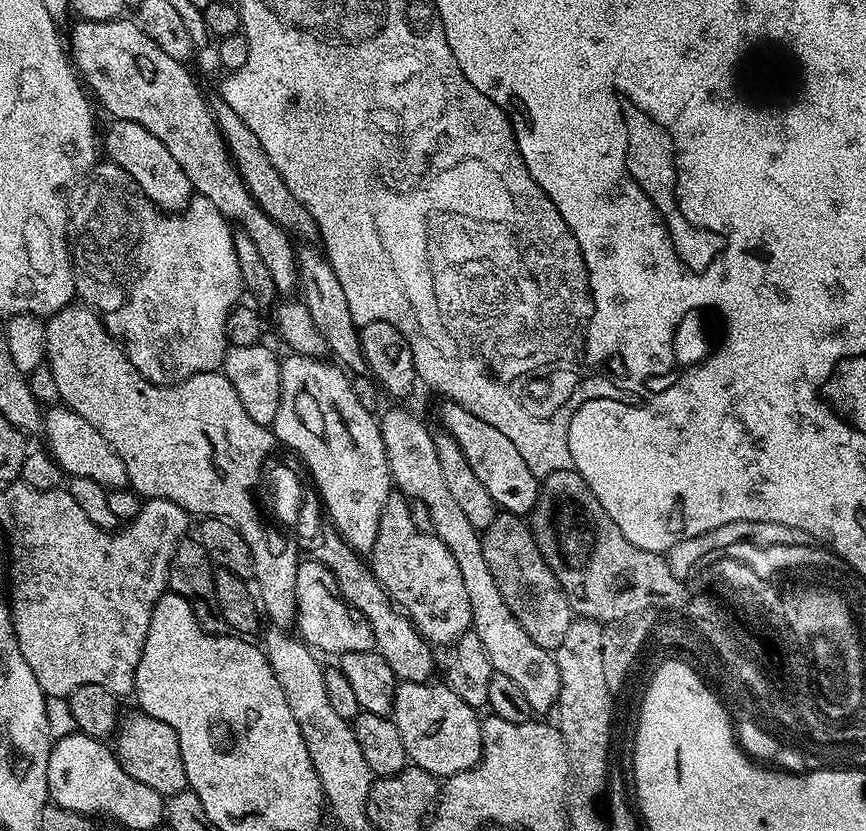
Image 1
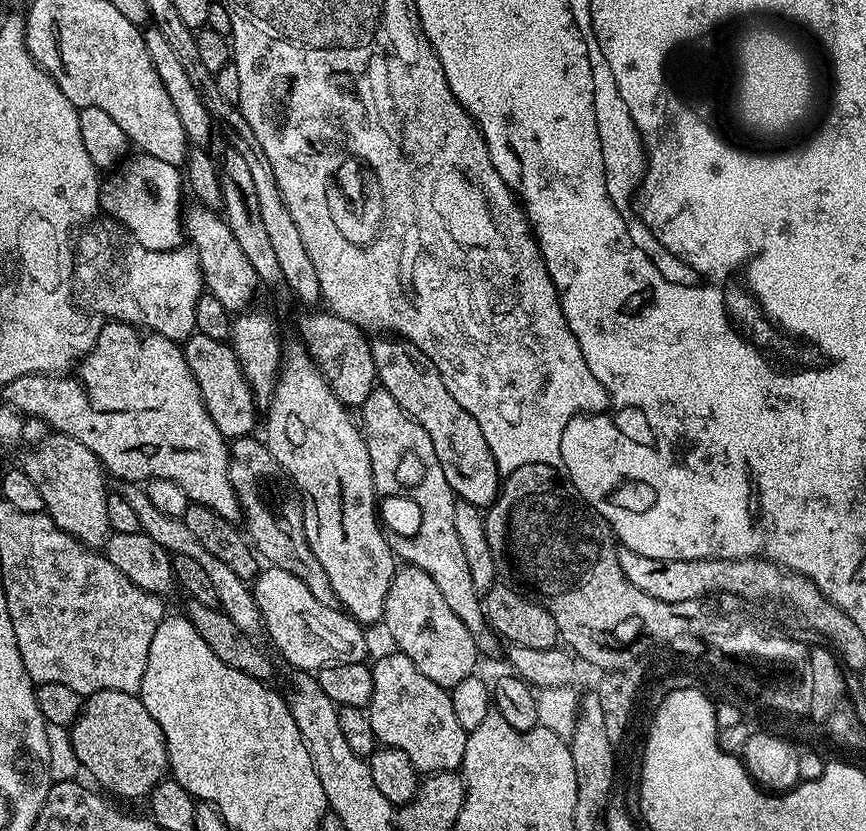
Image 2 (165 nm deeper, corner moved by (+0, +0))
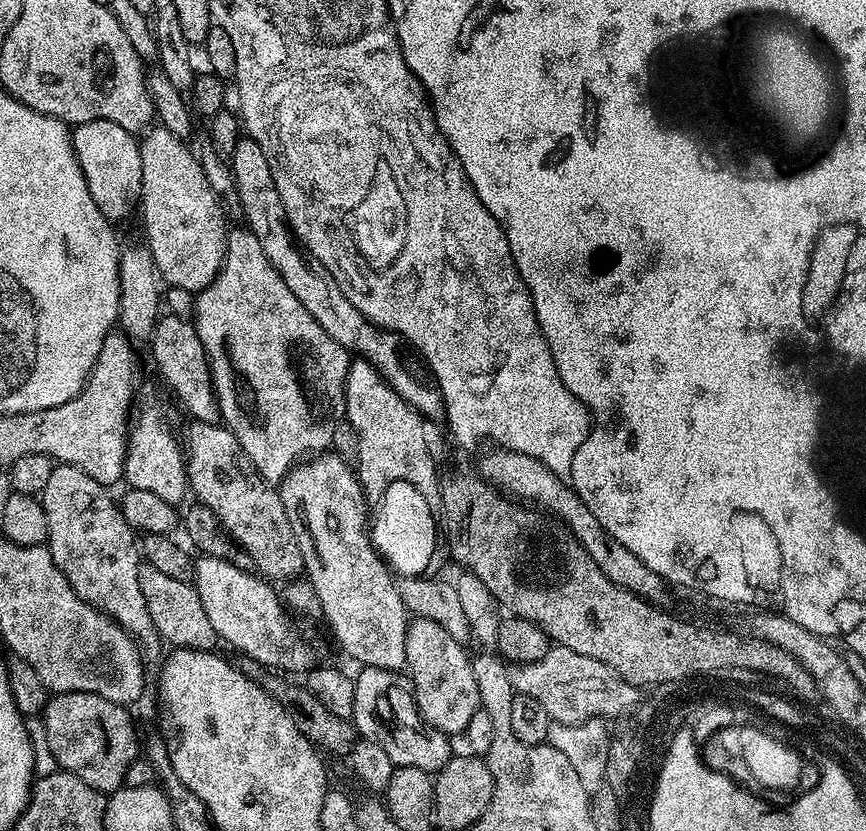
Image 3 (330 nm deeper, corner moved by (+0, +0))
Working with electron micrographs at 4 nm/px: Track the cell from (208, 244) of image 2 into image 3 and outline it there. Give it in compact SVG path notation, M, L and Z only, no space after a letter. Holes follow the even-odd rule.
M152 126L143 133L139 141L142 160L142 188L138 208L144 211L144 236L146 247L160 272L161 281L165 285L181 287L192 293L199 294L220 273L226 250L226 238L229 225L224 224L226 213L224 205L210 190L210 182L206 182L206 174L200 165L199 155L188 149L185 141L179 140L170 130Z

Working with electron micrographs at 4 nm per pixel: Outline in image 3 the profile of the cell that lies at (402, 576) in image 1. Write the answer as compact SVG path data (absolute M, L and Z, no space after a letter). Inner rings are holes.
M413 619L406 630L406 672L412 675L410 691L416 710L431 728L445 732L450 738L466 730L470 718L481 711L478 682L474 682L472 656L459 640L450 638L442 626L429 620Z

